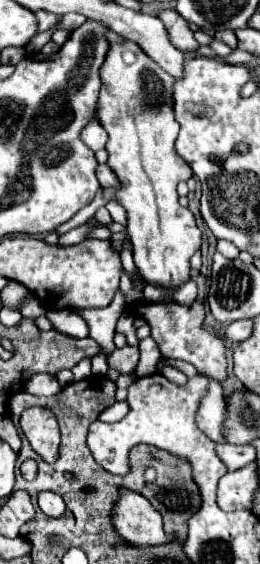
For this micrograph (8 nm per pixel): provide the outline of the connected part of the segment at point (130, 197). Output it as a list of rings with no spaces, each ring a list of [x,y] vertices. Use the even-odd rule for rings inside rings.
[[[124,41],[124,43],[110,43],[110,51],[106,55],[104,65],[100,67],[102,77],[102,89],[100,89],[100,123],[108,133],[108,165],[120,179],[120,189],[100,189],[90,205],[86,205],[80,213],[76,213],[70,221],[56,227],[56,233],[62,235],[74,227],[84,225],[94,217],[94,213],[100,207],[110,201],[110,197],[116,197],[120,205],[128,213],[126,233],[132,243],[132,255],[134,263],[140,271],[140,275],[146,279],[146,283],[152,283],[154,287],[162,291],[176,291],[182,283],[190,279],[190,257],[200,249],[200,229],[196,227],[196,219],[190,213],[190,209],[182,207],[178,203],[176,185],[180,181],[188,181],[192,177],[190,165],[176,153],[174,141],[178,137],[178,121],[174,119],[174,79],[172,75],[164,73],[136,43]]]

